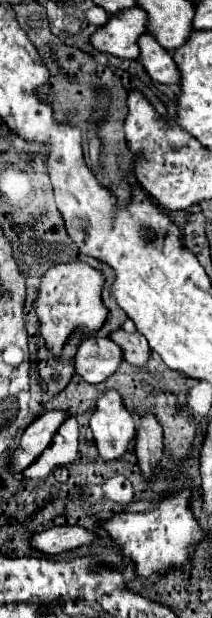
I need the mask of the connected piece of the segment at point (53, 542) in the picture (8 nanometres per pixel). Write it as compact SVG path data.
M64 525L64 527L52 527L52 529L46 529L42 533L36 533L30 539L30 545L36 551L56 555L62 551L70 551L70 549L76 549L80 545L92 543L92 539L94 539L94 535L82 527Z

